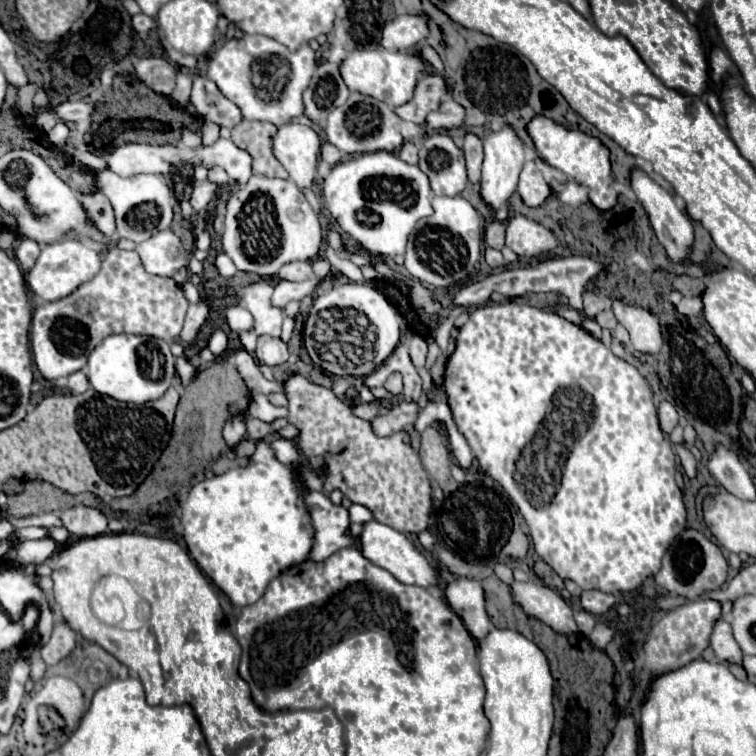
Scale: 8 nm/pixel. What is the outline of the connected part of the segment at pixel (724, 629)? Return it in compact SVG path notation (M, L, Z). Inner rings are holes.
M718 620L710 638L710 646L716 652L718 660L730 662L730 664L742 664L742 650L738 648L738 642L732 636L732 628L726 620Z

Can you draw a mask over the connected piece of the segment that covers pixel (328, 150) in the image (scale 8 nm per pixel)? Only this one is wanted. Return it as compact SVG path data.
M324 142L322 144L322 160L328 162L330 166L334 166L334 164L338 164L342 160L342 152L338 148L334 148L330 142Z

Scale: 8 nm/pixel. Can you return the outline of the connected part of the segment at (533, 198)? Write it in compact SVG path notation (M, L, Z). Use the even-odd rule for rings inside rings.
M528 160L522 168L518 192L528 206L540 206L550 196L550 186L546 184L546 180L534 160Z

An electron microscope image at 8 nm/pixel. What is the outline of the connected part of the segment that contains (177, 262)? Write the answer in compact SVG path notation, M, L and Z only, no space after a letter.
M170 228L150 236L150 240L140 242L136 252L146 272L158 276L174 276L180 268L188 264L188 252Z

